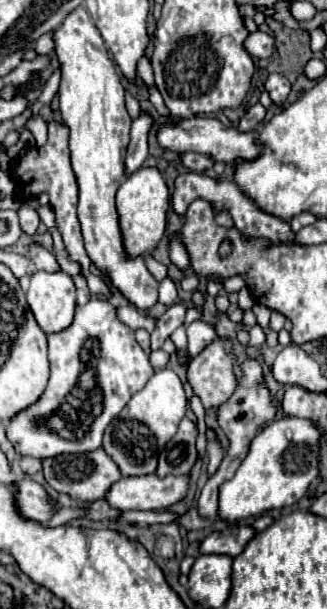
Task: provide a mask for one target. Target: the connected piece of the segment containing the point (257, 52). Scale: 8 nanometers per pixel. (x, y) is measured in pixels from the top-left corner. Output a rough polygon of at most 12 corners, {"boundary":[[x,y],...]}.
{"boundary":[[257,30],[245,40],[253,58],[271,58],[275,38]]}

